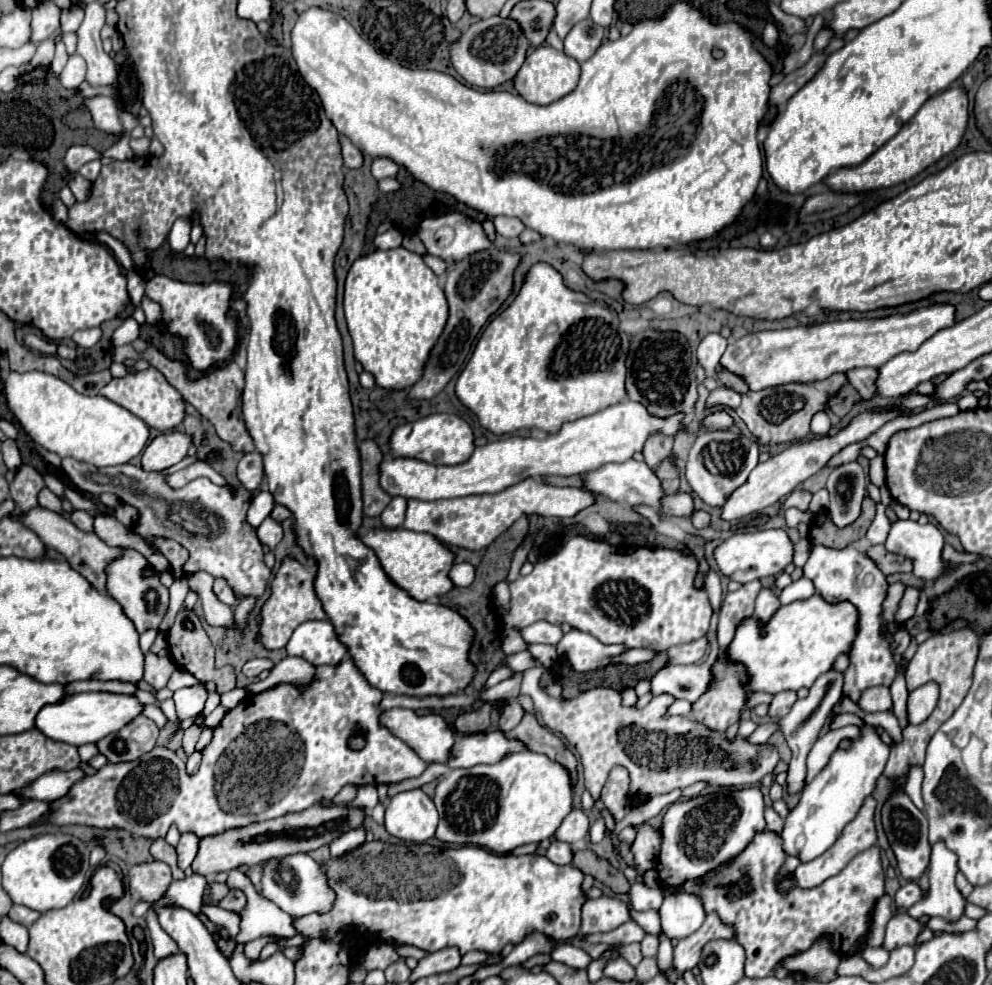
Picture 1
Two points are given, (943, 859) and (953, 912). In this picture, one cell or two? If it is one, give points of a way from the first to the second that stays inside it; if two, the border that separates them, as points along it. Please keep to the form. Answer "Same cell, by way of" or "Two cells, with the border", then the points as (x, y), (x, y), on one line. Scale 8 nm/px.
Same cell, by way of (954, 910)

